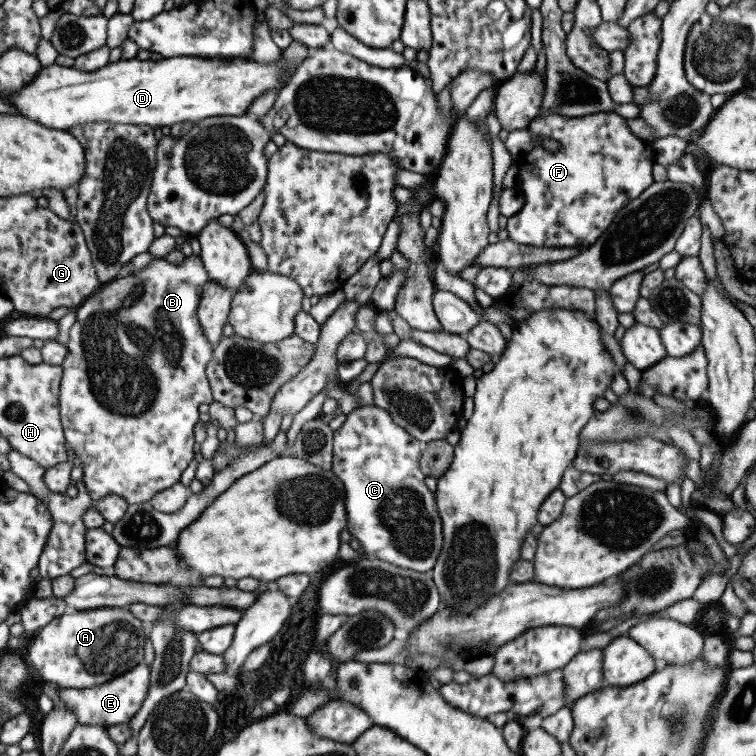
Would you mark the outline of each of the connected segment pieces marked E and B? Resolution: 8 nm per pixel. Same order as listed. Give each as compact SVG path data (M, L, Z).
M141 662L122 671L119 676L113 677L104 683L99 683L99 685L84 689L61 689L57 687L56 694L63 701L65 707L69 707L69 711L73 711L73 715L75 715L75 719L79 724L107 727L113 724L127 723L137 713L139 705L147 695L149 671L149 667Z
M190 255L184 257L180 263L172 264L165 258L156 258L149 262L143 270L123 277L115 278L102 285L95 293L89 295L81 304L74 308L75 321L69 328L68 341L66 342L66 358L60 365L62 369L61 383L58 389L58 414L62 425L64 442L73 450L74 456L79 458L82 468L82 482L87 490L91 502L103 498L109 494L117 495L128 505L147 502L156 493L162 492L174 486L182 476L185 467L194 459L192 451L193 427L198 421L199 405L209 405L212 394L204 374L205 365L210 362L212 348L203 336L203 330L197 320L197 305L201 294L201 287L209 280L207 270L199 256Z

